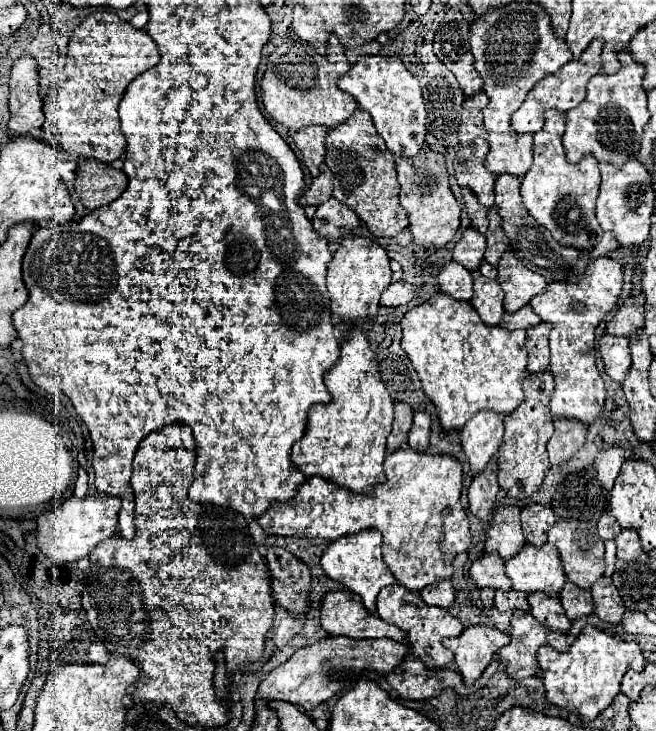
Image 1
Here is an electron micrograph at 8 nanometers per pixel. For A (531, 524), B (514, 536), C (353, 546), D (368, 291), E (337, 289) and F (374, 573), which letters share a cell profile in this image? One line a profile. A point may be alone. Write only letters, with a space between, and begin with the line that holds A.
A
B
C F
D E

